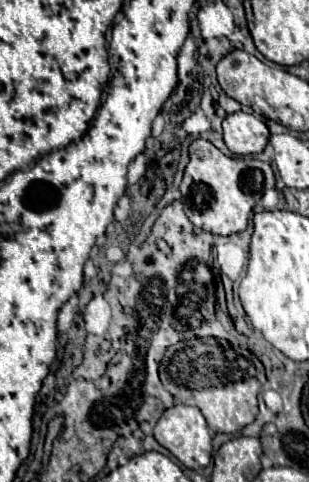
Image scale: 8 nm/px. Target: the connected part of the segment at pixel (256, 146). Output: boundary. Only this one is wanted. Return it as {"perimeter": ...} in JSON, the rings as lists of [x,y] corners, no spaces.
{"perimeter":[[[246,112],[228,114],[222,122],[222,128],[224,128],[224,142],[228,150],[236,156],[260,154],[268,144],[270,132],[266,122],[252,114]]]}

